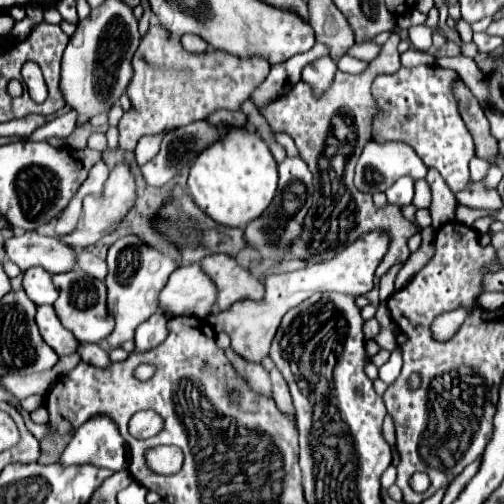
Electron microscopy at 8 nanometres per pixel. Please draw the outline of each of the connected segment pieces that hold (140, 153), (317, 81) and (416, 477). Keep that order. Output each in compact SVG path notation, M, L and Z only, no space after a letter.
M166 129L166 131L160 133L160 135L140 138L135 148L135 158L139 166L144 165L146 161L150 161L152 157L156 157L156 153L158 153L158 149L160 149L160 143L162 143L162 139L164 139L164 135L166 135L168 131L172 131L172 129Z
M320 57L314 63L310 63L308 67L304 67L302 81L310 83L316 91L316 95L320 95L330 87L336 71L338 71L338 67L330 57Z
M414 473L414 475L410 477L410 487L412 487L414 491L418 491L418 493L424 493L424 491L428 489L428 485L430 485L430 479L428 479L426 473Z

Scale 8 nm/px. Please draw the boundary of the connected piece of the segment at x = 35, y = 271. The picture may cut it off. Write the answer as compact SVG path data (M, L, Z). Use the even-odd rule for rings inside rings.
M30 267L24 271L24 291L36 305L52 305L58 297L56 287L52 285L52 277L48 271L40 267Z

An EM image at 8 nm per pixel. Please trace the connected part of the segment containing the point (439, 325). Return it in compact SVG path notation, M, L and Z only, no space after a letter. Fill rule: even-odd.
M456 309L456 311L450 311L450 313L446 313L446 315L436 317L436 321L434 321L434 325L432 325L434 337L436 337L438 341L450 339L450 337L456 333L456 329L464 323L466 317L468 317L468 309Z

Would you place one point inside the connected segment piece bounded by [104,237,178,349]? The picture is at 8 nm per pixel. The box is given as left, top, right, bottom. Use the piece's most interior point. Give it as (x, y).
(136, 274)

